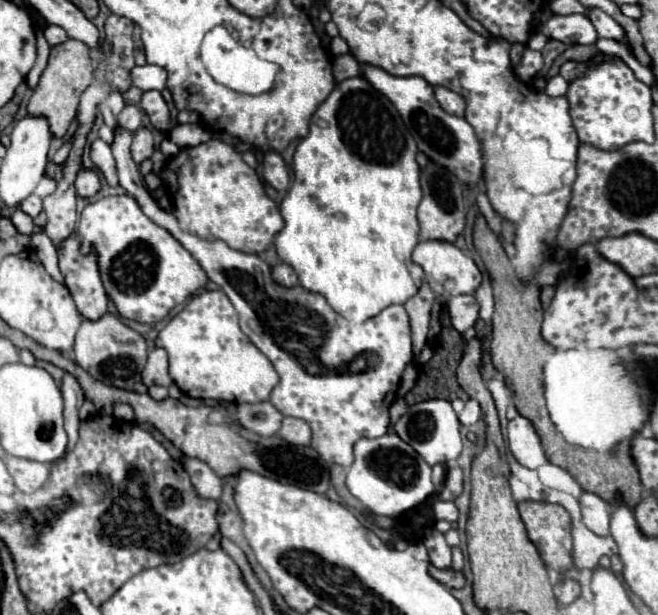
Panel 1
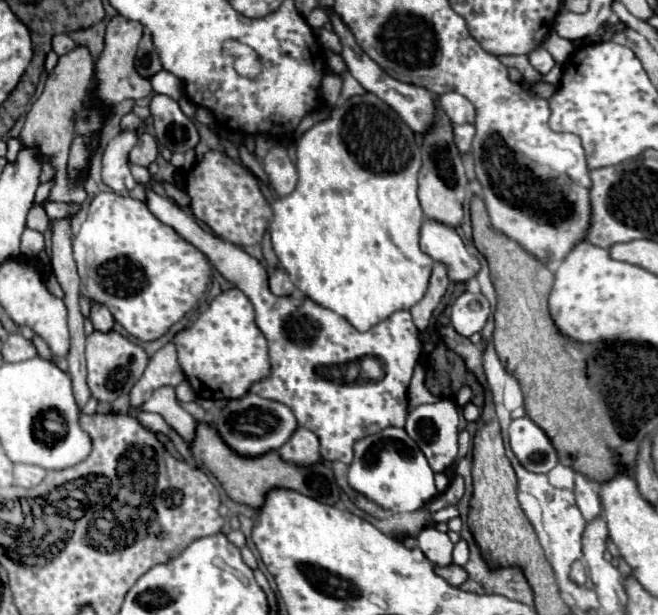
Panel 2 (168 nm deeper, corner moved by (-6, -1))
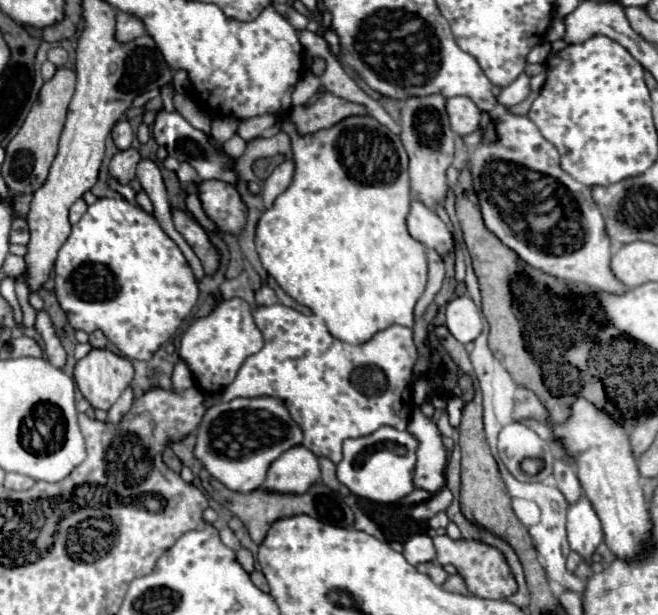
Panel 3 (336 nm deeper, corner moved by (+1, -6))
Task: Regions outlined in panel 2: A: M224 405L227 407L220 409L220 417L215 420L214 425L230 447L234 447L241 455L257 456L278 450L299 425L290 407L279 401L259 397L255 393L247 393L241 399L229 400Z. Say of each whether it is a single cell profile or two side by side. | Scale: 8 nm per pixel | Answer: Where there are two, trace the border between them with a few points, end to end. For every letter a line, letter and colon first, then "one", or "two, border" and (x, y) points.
A: one

